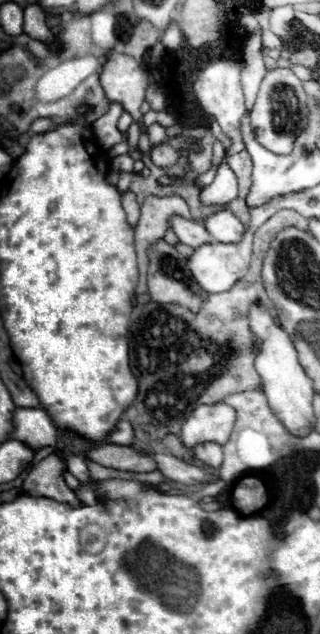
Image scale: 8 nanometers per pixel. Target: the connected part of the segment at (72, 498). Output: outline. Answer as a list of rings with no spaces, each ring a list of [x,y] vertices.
[[[50,455],[44,461],[40,461],[24,479],[22,491],[34,497],[50,497],[62,503],[70,503],[74,507],[80,505],[80,501],[76,499],[76,495],[72,493],[72,489],[68,489],[68,485],[62,479],[62,473],[66,471],[66,463],[62,457],[58,455]]]

